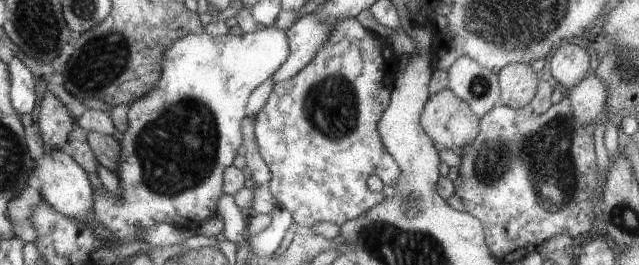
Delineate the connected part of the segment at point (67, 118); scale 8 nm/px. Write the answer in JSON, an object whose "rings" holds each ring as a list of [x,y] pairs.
{"rings":[[[46,92],[40,101],[38,121],[45,149],[64,149],[69,133],[76,125],[76,119],[54,93]]]}

